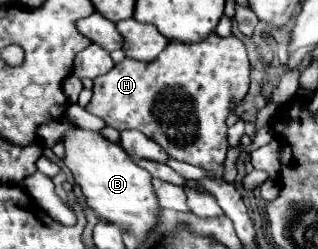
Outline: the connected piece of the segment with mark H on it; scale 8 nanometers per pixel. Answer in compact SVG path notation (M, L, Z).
M213 32L199 44L169 42L167 48L151 62L137 62L125 58L121 64L115 64L107 74L95 78L93 98L87 104L87 110L119 132L129 128L143 132L175 160L201 166L221 176L227 152L227 116L237 104L241 104L249 90L249 70L251 66L245 44L235 36L221 38Z

